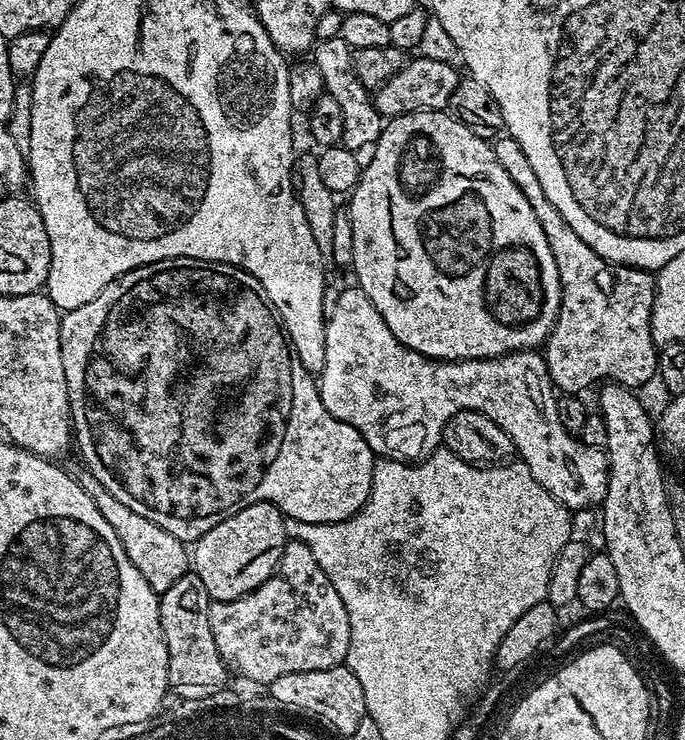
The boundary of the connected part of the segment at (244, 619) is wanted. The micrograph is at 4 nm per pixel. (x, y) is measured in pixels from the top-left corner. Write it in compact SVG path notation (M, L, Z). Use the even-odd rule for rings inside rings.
M289 540L285 544L276 575L271 576L266 582L262 582L262 586L250 590L250 594L242 594L242 598L211 601L208 605L208 617L210 618L210 634L214 634L214 646L218 646L218 654L224 660L225 665L235 675L237 672L238 675L245 676L246 679L253 680L254 683L261 684L261 686L272 684L274 678L282 678L282 674L302 674L306 670L338 668L348 659L350 622L346 614L346 606L342 606L342 598L338 598L338 590L334 590L334 582L330 582L330 578L326 578L326 570L322 570L322 566L318 566L318 558L314 558L314 553L310 551L310 546L306 546L301 540Z

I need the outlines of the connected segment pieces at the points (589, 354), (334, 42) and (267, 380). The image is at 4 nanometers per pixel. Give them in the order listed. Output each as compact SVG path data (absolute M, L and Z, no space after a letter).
M501 135L492 144L492 149L498 158L498 166L502 166L506 174L510 174L510 182L514 182L514 186L522 190L522 198L530 202L530 210L534 210L534 218L538 218L542 234L546 234L546 242L550 242L550 254L554 254L554 262L558 266L560 312L556 315L552 332L542 345L548 377L552 379L553 385L561 393L580 394L583 393L583 388L596 383L599 385L607 380L633 390L640 390L643 384L655 381L658 376L658 345L652 337L652 307L656 297L655 275L643 268L609 264L607 260L594 254L594 250L590 250L590 246L586 246L586 242L582 242L582 238L574 234L574 229L568 225L566 218L558 214L554 202L546 198L542 191L542 182L538 182L538 174L534 174L530 161L526 159L526 153L522 151L522 146L518 146L514 137Z
M338 35L334 38L316 40L310 56L322 77L323 91L330 98L334 98L341 107L343 147L359 153L360 148L368 150L375 145L376 139L380 137L380 131L384 129L386 120L376 108L373 93L366 86L362 86L362 82L358 82L358 74L354 74L352 65L352 53L353 49L349 48L345 40Z
M170 258L135 268L122 274L114 282L110 282L110 286L106 286L106 290L102 290L102 294L98 294L98 298L86 302L86 306L78 306L74 310L63 313L60 317L60 341L62 342L62 370L66 370L66 386L72 411L74 444L75 447L80 447L80 456L84 459L83 467L91 472L94 478L98 478L98 482L102 482L102 486L106 486L106 490L110 490L110 494L114 494L114 498L118 498L118 502L130 506L130 510L142 514L142 518L150 518L150 522L158 522L158 526L162 526L162 530L170 530L170 534L174 534L174 538L185 542L194 542L198 538L202 538L202 534L206 534L206 530L210 530L210 526L218 526L218 522L222 522L230 514L238 514L238 510L258 502L273 504L290 520L307 524L333 524L349 520L368 501L377 457L370 450L370 446L366 446L366 438L362 438L362 434L358 434L358 430L354 430L354 426L334 418L328 413L326 406L322 406L320 390L313 373L308 372L306 366L302 366L298 354L292 348L292 343L288 341L288 334L284 330L280 317L276 315L276 309L272 307L266 290L262 290L262 282L258 282L258 278L254 278L246 270L236 268L233 264L223 264L217 260L195 260L194 258Z

